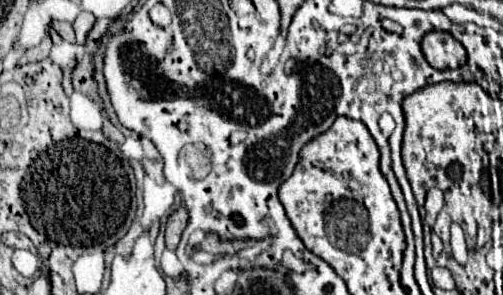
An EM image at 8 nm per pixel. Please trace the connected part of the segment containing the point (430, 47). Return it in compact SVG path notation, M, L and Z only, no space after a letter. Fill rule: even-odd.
M432 31L422 39L422 53L434 69L458 69L468 61L464 47L444 31Z

